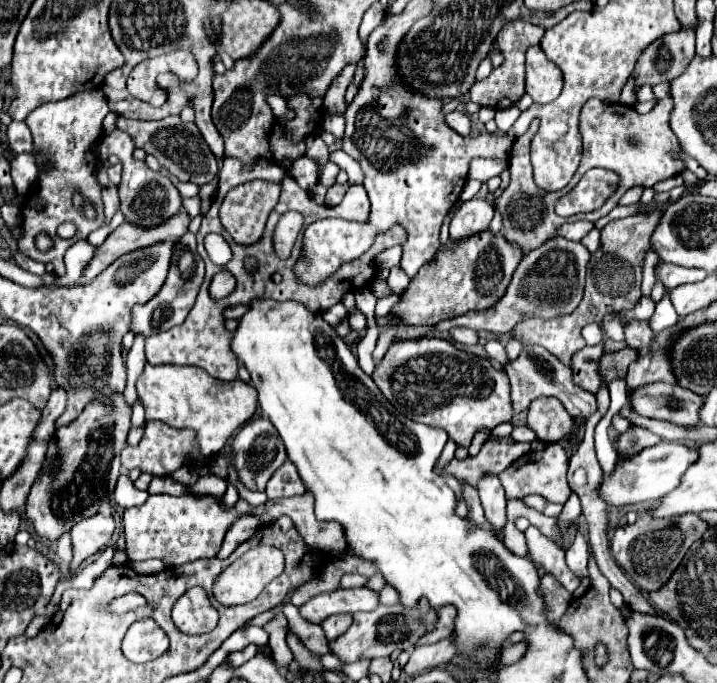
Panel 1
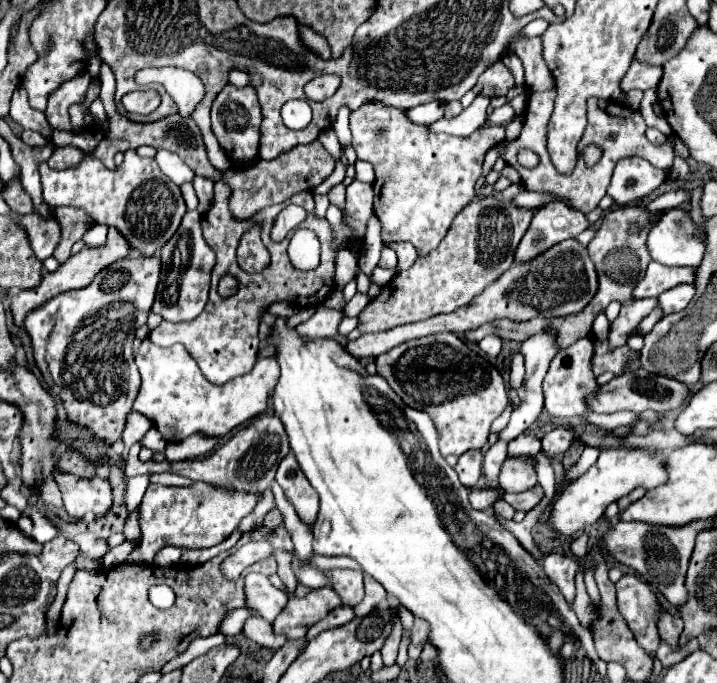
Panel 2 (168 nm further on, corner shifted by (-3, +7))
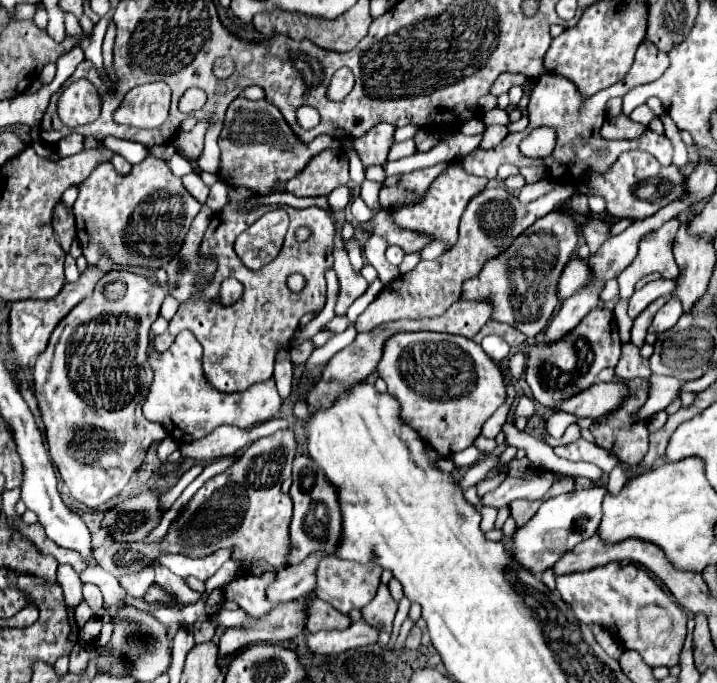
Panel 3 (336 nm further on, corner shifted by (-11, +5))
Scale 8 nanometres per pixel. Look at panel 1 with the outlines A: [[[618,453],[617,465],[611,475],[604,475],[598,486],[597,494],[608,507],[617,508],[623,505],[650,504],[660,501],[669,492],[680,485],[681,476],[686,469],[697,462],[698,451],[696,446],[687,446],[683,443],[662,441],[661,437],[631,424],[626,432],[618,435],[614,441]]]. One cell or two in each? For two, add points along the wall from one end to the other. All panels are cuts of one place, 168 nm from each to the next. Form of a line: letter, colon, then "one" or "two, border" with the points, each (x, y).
A: two, border (661, 441), (632, 454), (618, 455)

